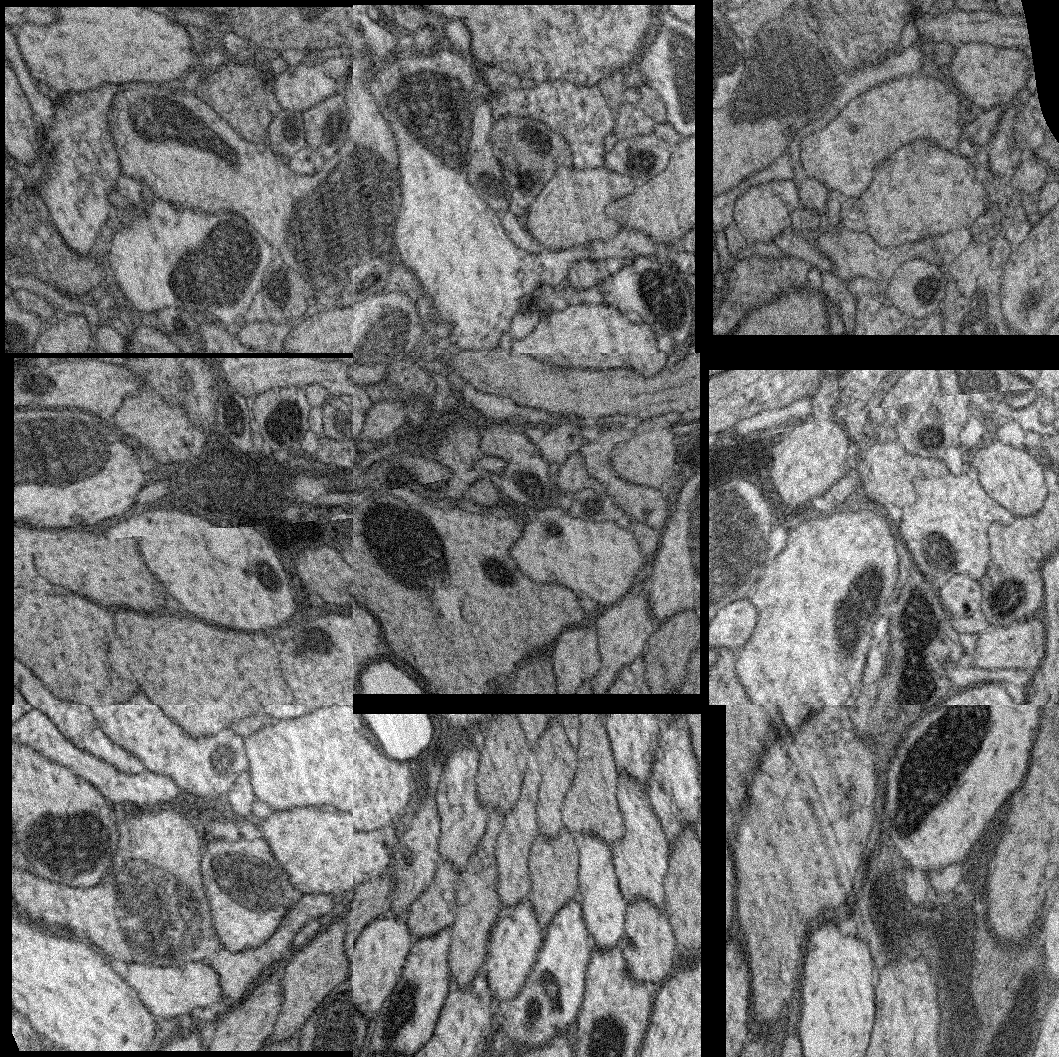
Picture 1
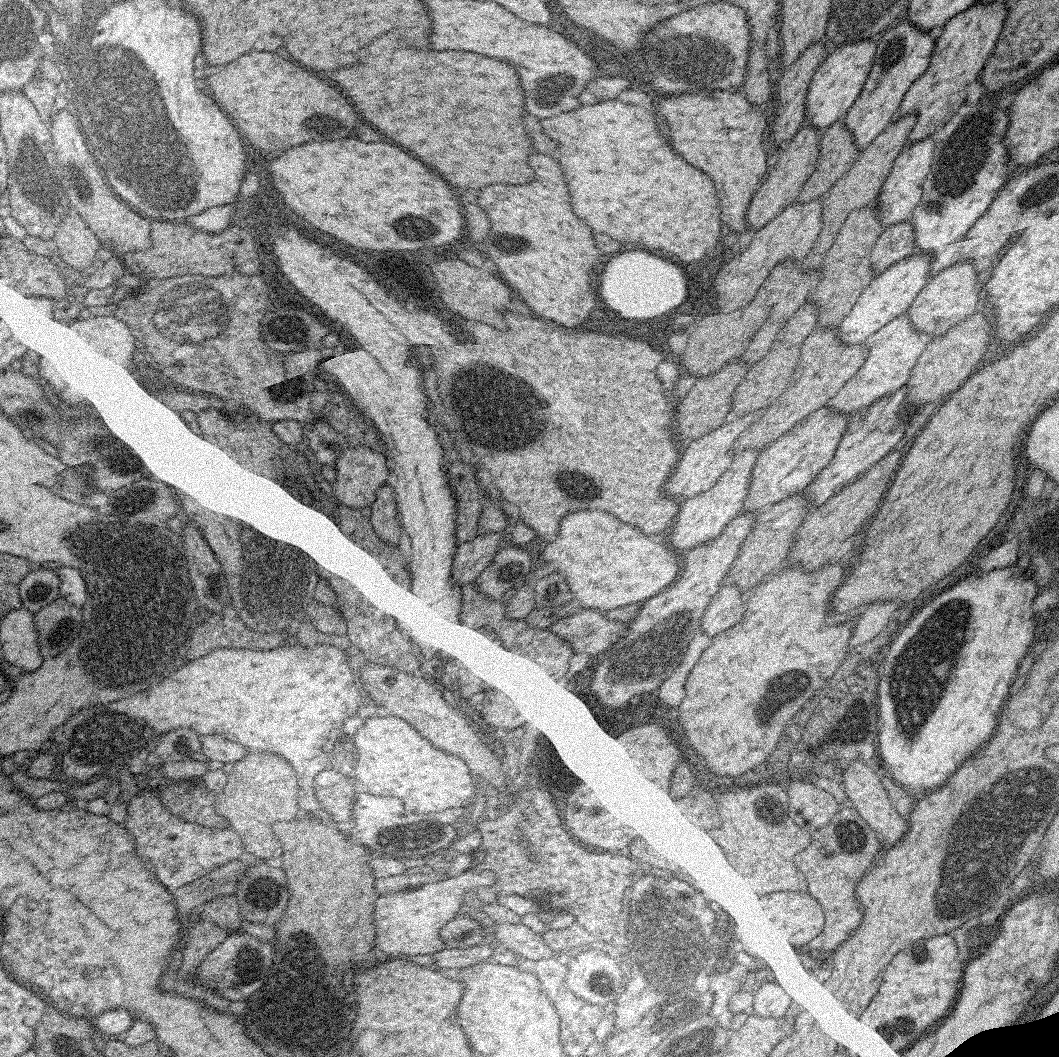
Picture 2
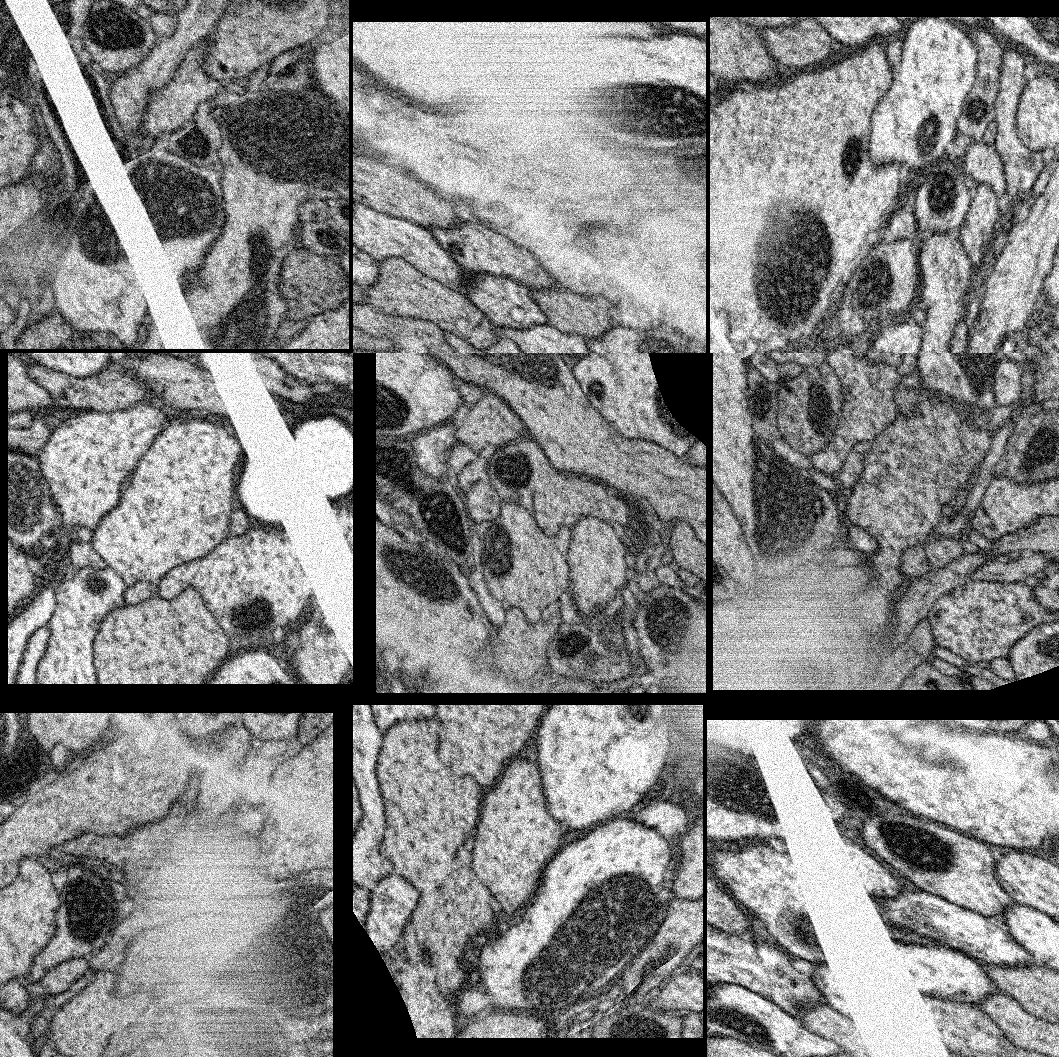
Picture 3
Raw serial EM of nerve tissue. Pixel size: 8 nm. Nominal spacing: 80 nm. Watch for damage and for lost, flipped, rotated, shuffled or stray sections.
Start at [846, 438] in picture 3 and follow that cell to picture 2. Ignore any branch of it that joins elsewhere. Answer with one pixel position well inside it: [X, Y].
[184, 853]

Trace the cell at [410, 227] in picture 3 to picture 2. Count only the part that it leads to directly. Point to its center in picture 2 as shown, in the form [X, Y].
[895, 347]

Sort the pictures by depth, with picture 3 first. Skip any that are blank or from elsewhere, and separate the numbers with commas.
3, 1, 2

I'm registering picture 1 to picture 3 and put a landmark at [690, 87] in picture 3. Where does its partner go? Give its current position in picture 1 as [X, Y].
[986, 735]

